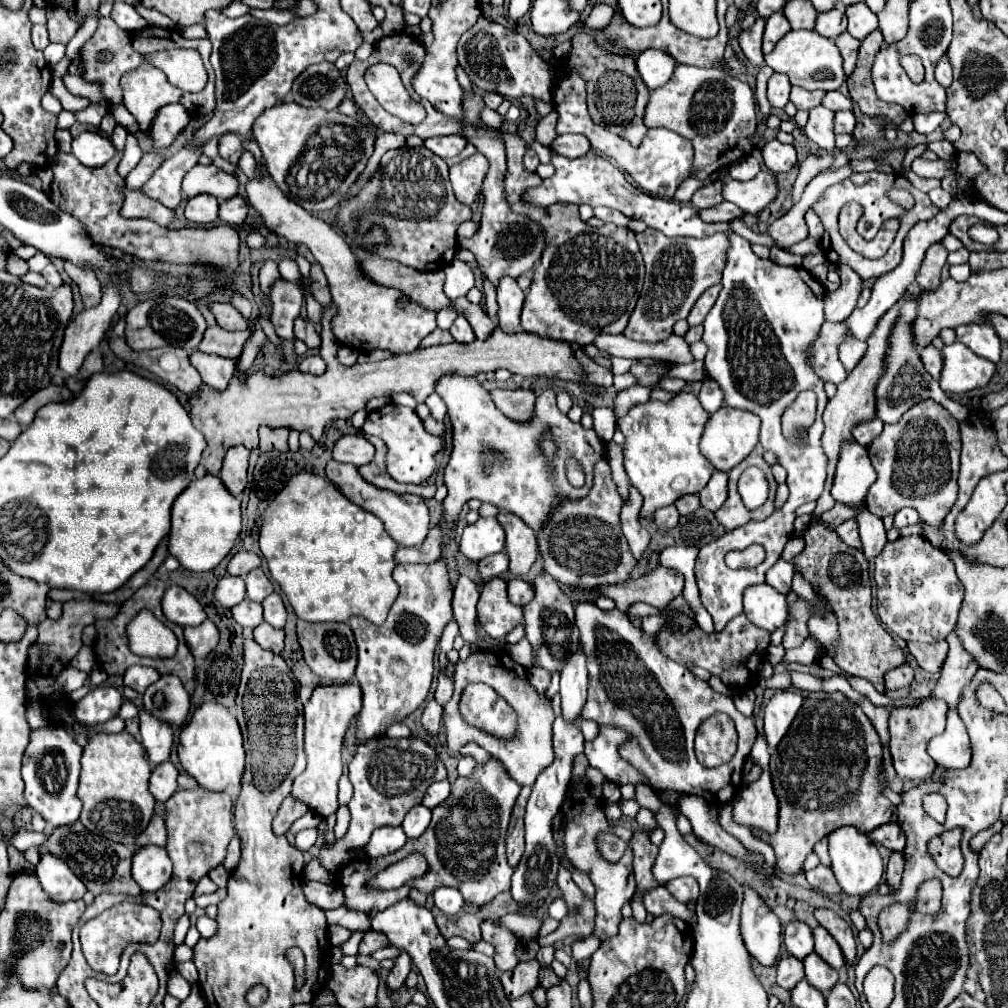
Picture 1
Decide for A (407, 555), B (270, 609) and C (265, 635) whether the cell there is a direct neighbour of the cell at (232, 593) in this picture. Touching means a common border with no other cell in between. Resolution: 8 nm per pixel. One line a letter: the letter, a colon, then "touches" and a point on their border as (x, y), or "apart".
A: apart
B: apart
C: apart

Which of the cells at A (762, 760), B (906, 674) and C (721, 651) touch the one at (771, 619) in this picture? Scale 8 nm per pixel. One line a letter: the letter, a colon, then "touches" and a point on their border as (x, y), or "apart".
A: apart
B: apart
C: touches (755, 624)

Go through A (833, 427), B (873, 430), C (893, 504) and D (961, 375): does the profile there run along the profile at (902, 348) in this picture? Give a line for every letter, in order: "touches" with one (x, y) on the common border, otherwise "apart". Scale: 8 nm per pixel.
A: touches (885, 357)
B: touches (880, 419)
C: touches (923, 400)
D: touches (942, 389)

